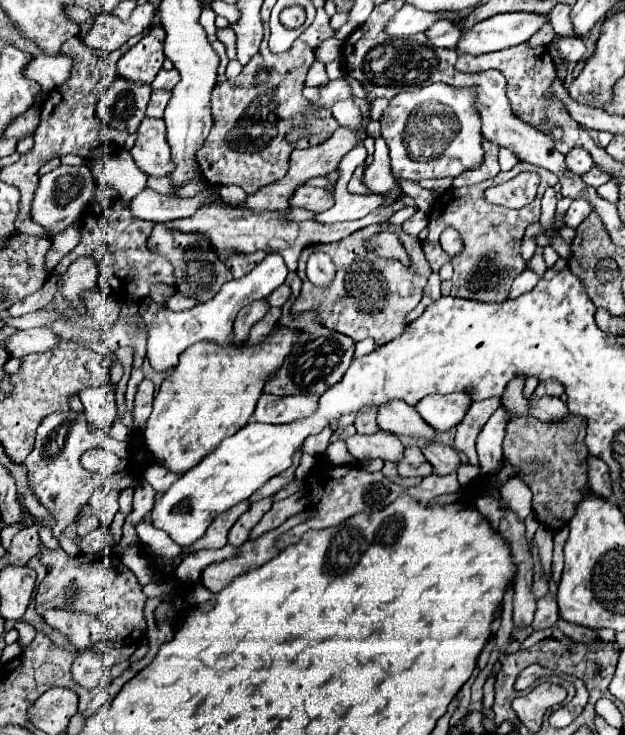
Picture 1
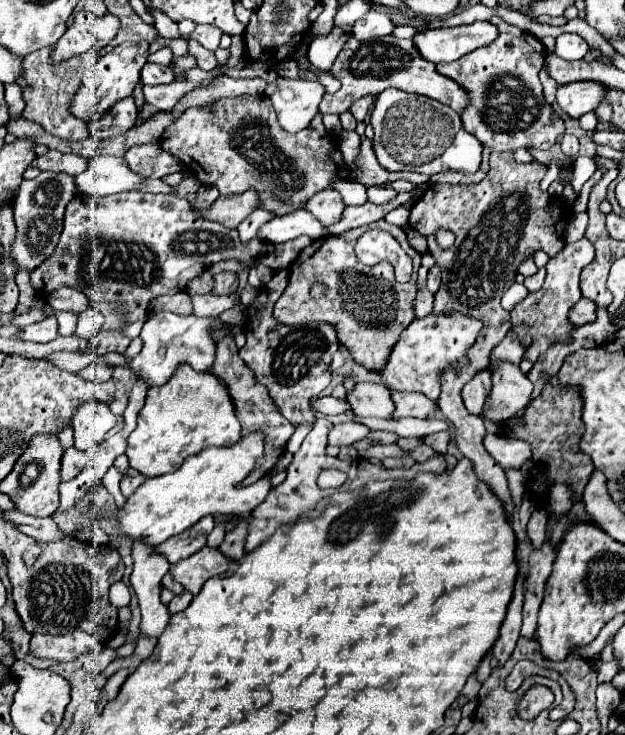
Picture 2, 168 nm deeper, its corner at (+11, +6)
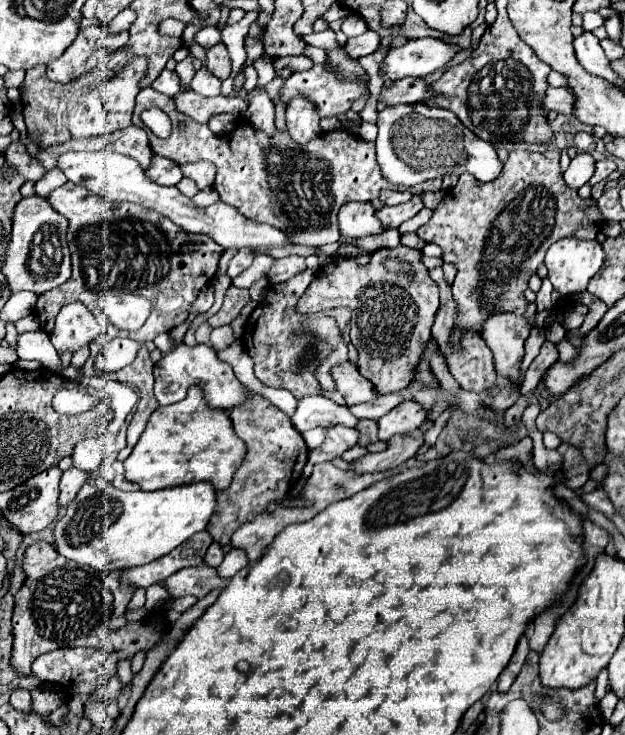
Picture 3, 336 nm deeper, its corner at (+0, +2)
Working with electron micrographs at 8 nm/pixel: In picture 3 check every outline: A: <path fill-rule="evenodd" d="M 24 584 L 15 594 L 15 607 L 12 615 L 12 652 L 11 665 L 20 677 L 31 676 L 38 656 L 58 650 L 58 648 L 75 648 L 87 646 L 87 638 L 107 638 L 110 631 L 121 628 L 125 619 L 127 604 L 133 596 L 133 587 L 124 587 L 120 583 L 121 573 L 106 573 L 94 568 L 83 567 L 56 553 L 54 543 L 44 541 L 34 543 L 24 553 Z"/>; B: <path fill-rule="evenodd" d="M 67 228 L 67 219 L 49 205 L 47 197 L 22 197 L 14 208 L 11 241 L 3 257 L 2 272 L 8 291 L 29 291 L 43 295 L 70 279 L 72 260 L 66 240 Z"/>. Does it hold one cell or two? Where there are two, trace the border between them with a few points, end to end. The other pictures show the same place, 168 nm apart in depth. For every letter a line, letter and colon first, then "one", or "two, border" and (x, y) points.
A: one
B: one

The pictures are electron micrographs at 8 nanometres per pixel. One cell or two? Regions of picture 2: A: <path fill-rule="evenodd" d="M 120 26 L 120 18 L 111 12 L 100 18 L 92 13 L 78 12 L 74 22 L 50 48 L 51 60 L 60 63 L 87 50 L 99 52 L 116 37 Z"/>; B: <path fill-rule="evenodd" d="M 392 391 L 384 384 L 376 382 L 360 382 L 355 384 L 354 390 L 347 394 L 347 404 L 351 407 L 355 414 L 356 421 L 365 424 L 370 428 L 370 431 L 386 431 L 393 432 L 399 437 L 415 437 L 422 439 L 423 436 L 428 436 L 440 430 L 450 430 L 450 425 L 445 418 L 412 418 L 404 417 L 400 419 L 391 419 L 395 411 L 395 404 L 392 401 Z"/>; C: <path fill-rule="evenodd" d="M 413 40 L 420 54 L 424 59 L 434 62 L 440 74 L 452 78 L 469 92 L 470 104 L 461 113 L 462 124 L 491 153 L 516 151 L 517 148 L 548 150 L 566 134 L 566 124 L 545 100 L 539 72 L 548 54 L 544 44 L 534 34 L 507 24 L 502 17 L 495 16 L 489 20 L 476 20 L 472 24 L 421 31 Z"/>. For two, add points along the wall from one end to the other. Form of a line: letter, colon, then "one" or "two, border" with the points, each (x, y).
A: one
B: two, border (357, 417), (371, 416), (390, 419)
C: two, border (490, 20), (498, 27), (498, 34), (490, 43), (478, 47), (454, 61), (436, 64)

